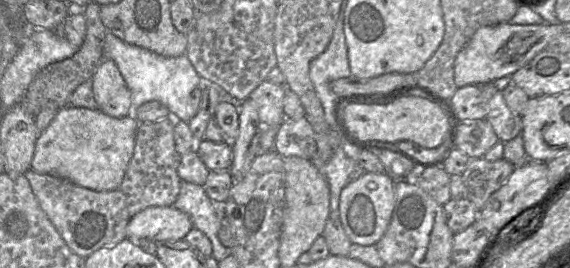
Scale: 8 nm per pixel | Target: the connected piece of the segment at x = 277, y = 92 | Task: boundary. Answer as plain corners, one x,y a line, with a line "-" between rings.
263,81
249,96
256,103
259,120
264,127
279,127
286,118
283,101
286,86

